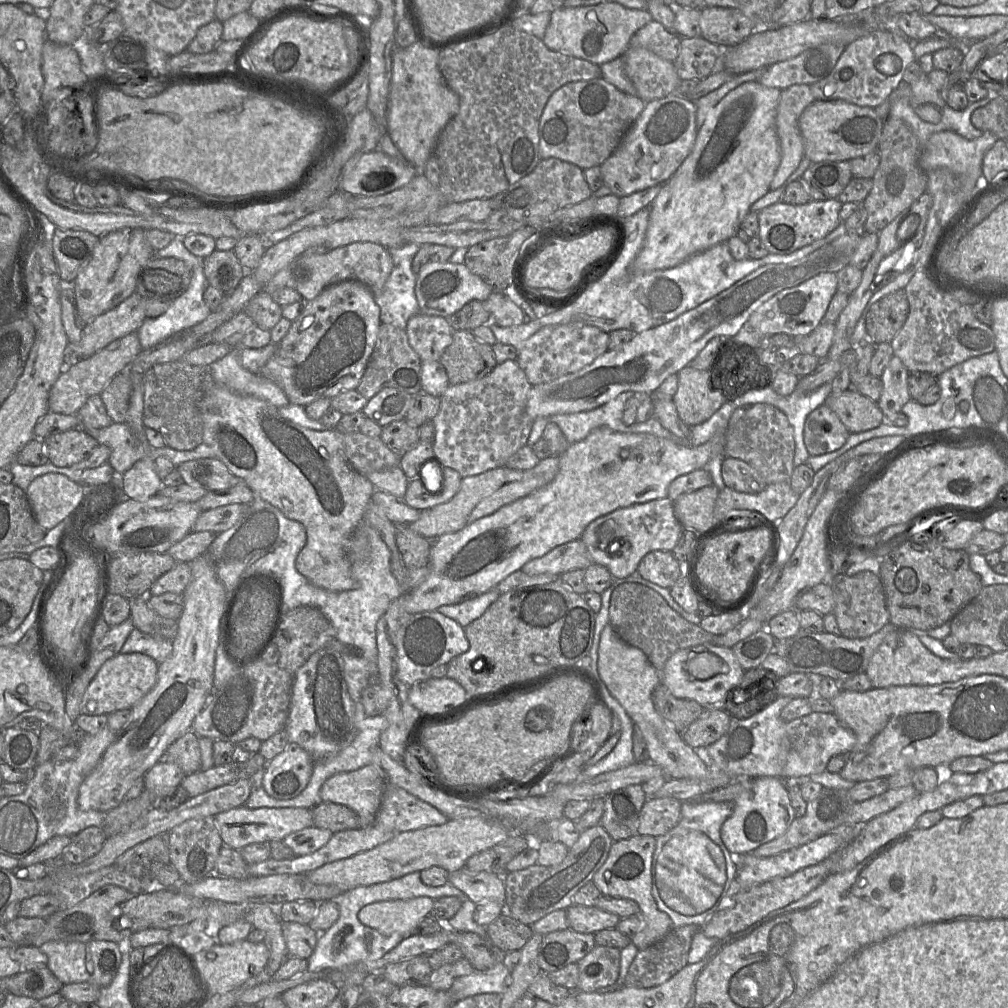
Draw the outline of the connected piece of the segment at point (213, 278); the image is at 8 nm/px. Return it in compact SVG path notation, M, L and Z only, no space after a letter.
M214 250L209 256L203 259L204 274L209 285L221 290L225 295L229 295L246 275L247 270L241 265L233 250Z

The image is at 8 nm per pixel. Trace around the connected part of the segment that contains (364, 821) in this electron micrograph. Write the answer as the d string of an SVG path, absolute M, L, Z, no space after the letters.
M371 763L328 778L320 789L320 801L347 806L358 815L360 827L367 827L376 819L386 784L386 777Z

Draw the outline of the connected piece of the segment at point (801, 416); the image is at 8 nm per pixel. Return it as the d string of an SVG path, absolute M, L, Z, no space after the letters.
M827 382L815 391L803 394L796 390L789 396L777 394L772 387L763 390L749 391L743 397L734 401L735 407L750 407L757 403L770 404L781 410L787 416L794 428L795 453L794 466L805 464L809 453L804 443L804 425L807 416L825 402L832 393L832 383Z

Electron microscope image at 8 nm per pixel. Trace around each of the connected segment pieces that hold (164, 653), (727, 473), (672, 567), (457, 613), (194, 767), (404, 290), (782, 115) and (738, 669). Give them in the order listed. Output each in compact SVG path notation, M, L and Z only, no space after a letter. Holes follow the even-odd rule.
M134 628L125 643L121 653L141 653L151 657L158 664L165 661L172 652L172 642L169 639L154 637Z
M728 456L722 463L722 478L727 487L748 494L759 493L768 486L761 474L750 464Z
M656 550L643 557L637 573L648 581L670 589L684 574L687 575L687 567L672 552Z
M492 589L484 594L466 599L457 604L440 606L436 611L455 620L464 628L482 616L500 595L499 591Z
M192 730L185 732L167 748L162 760L176 764L185 775L199 771L201 755L198 739Z
M403 244L388 249L393 268L383 289L373 294L380 308L382 324L404 330L408 320L419 312L415 295L417 274L412 270L412 261L419 249L419 244Z
M797 84L792 85L781 91L779 104L777 108L776 127L781 149L781 162L770 185L770 190L780 188L792 173L798 168L804 154L804 143L799 128L799 118L804 109L815 101L810 85Z
M702 644L680 649L672 654L662 670L662 684L677 698L694 700L706 708L721 707L729 690L739 686L745 670L740 665L732 648L716 645ZM699 653L713 653L719 656L727 665L728 672L719 673L709 679L699 680L691 676L687 670L687 662Z

